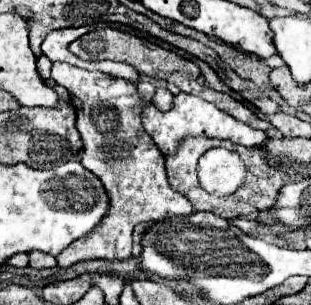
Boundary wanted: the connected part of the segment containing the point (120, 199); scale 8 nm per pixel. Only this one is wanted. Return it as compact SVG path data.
M66 63L52 65L52 79L70 91L74 107L84 105L76 111L76 129L84 143L80 163L102 181L110 199L102 221L88 235L80 237L56 255L58 267L70 267L86 259L126 259L132 251L134 225L146 219L158 221L164 217L194 213L192 203L168 185L164 155L140 123L142 97L136 85L100 71L84 71Z

